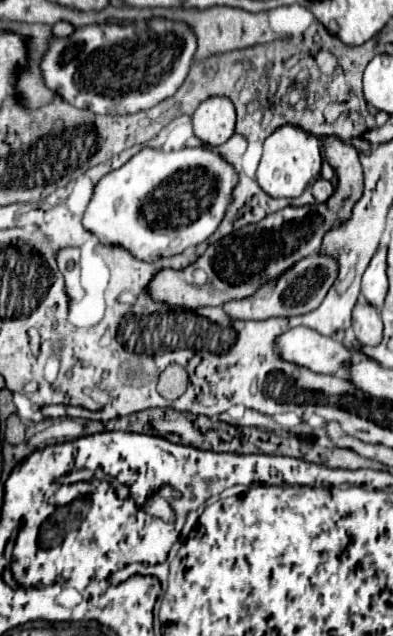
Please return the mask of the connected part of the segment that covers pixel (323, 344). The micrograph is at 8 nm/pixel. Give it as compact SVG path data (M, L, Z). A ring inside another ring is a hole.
M297 326L293 330L287 330L285 334L279 334L275 338L275 346L281 360L305 366L321 374L339 374L339 370L343 372L343 366L353 356L353 352L341 342L317 334L315 330L305 326Z

